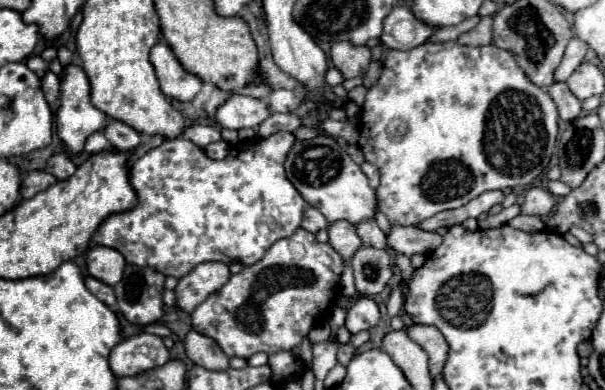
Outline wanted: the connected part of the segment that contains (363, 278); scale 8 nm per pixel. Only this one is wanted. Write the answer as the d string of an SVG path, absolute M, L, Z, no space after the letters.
M361 246L355 252L351 266L353 266L353 276L355 276L355 286L361 296L379 294L393 276L389 250Z

